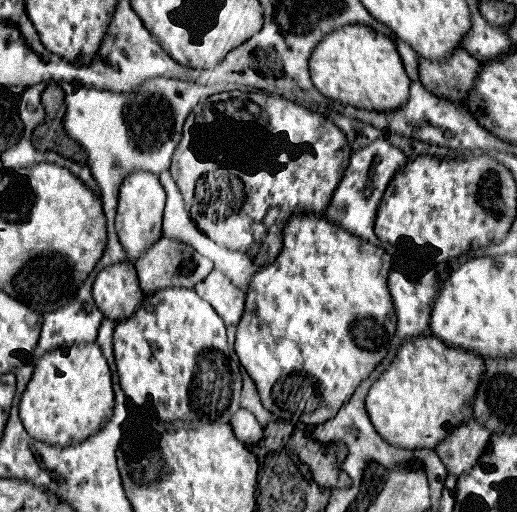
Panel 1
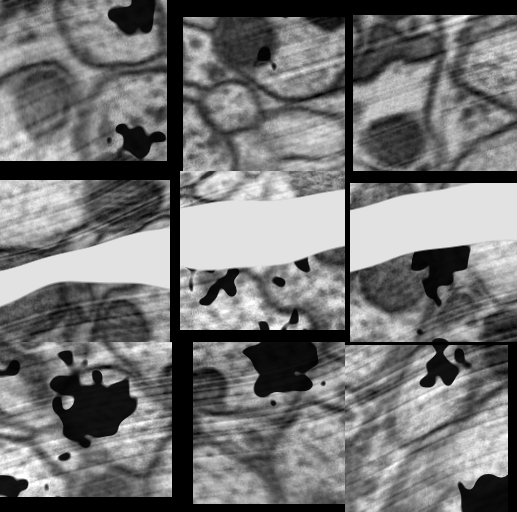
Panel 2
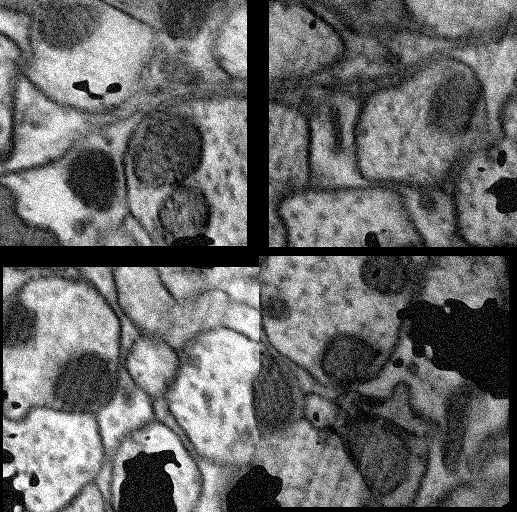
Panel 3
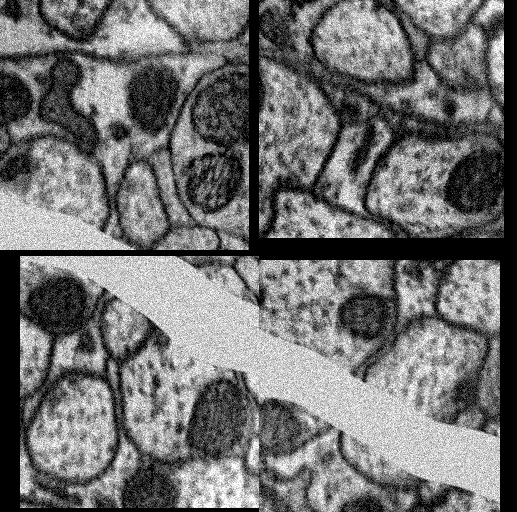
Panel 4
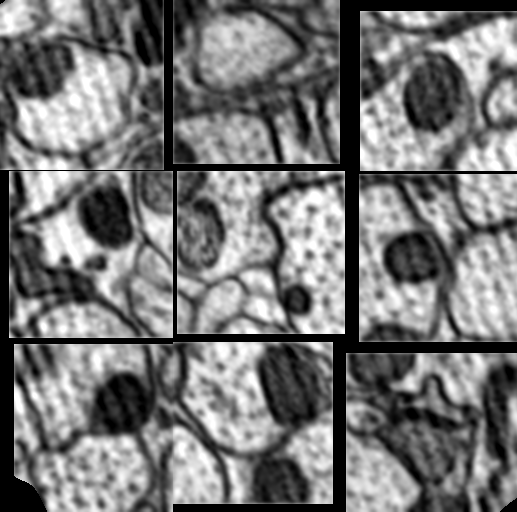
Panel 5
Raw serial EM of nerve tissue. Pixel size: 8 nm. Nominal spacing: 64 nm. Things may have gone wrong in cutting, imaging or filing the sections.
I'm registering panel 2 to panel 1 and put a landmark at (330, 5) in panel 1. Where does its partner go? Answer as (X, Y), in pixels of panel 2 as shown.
(501, 355)

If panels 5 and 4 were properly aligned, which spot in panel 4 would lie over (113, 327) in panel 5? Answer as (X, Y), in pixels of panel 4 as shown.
(92, 194)

